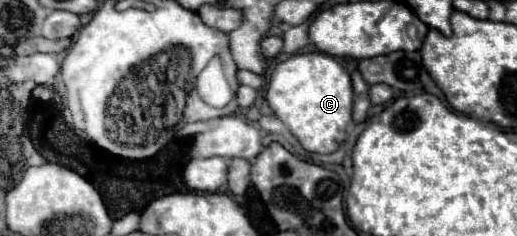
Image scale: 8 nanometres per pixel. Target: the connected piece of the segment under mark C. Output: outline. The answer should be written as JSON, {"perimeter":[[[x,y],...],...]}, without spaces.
{"perimeter":[[[310,52],[280,62],[270,76],[266,100],[274,116],[290,128],[304,150],[332,154],[344,142],[346,126],[352,120],[352,84],[346,68],[332,56]]]}

